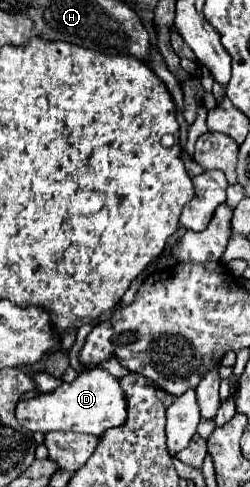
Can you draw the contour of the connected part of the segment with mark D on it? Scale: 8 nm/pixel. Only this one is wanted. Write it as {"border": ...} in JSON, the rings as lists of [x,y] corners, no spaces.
{"border":[[[91,368],[91,372],[81,372],[73,382],[63,382],[51,394],[39,394],[31,400],[21,400],[17,404],[17,420],[23,428],[31,432],[85,432],[101,436],[105,430],[121,426],[127,418],[125,394],[119,380],[113,378],[103,368]]]}

